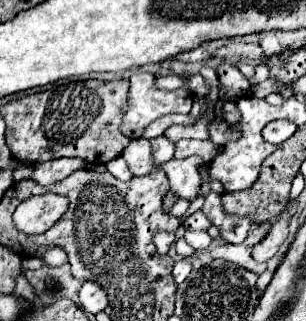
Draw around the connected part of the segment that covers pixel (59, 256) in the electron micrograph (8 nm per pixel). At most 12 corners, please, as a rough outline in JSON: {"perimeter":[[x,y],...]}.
{"perimeter":[[50,247],[42,259],[50,267],[68,263],[60,247]]}

